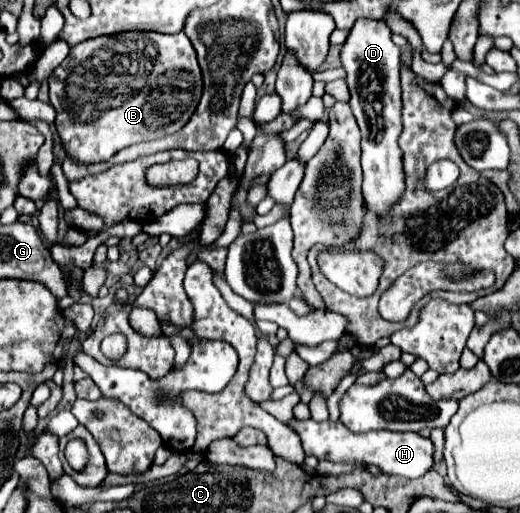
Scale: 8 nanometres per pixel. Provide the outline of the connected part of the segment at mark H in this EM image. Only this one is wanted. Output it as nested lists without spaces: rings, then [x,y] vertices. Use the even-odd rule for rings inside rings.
[[[291,419],[287,423],[299,437],[305,449],[305,455],[315,455],[319,461],[333,461],[345,465],[375,465],[385,475],[399,475],[407,479],[421,477],[427,469],[433,467],[433,443],[423,439],[417,433],[393,433],[393,431],[369,431],[363,435],[351,433],[341,421],[317,423],[313,419]]]

